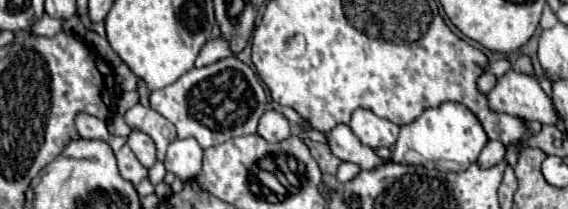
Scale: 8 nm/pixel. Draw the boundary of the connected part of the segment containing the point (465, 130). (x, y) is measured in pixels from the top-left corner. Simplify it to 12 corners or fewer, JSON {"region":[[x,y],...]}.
{"region":[[462,103],[426,109],[400,127],[394,163],[476,163],[488,135]]}

